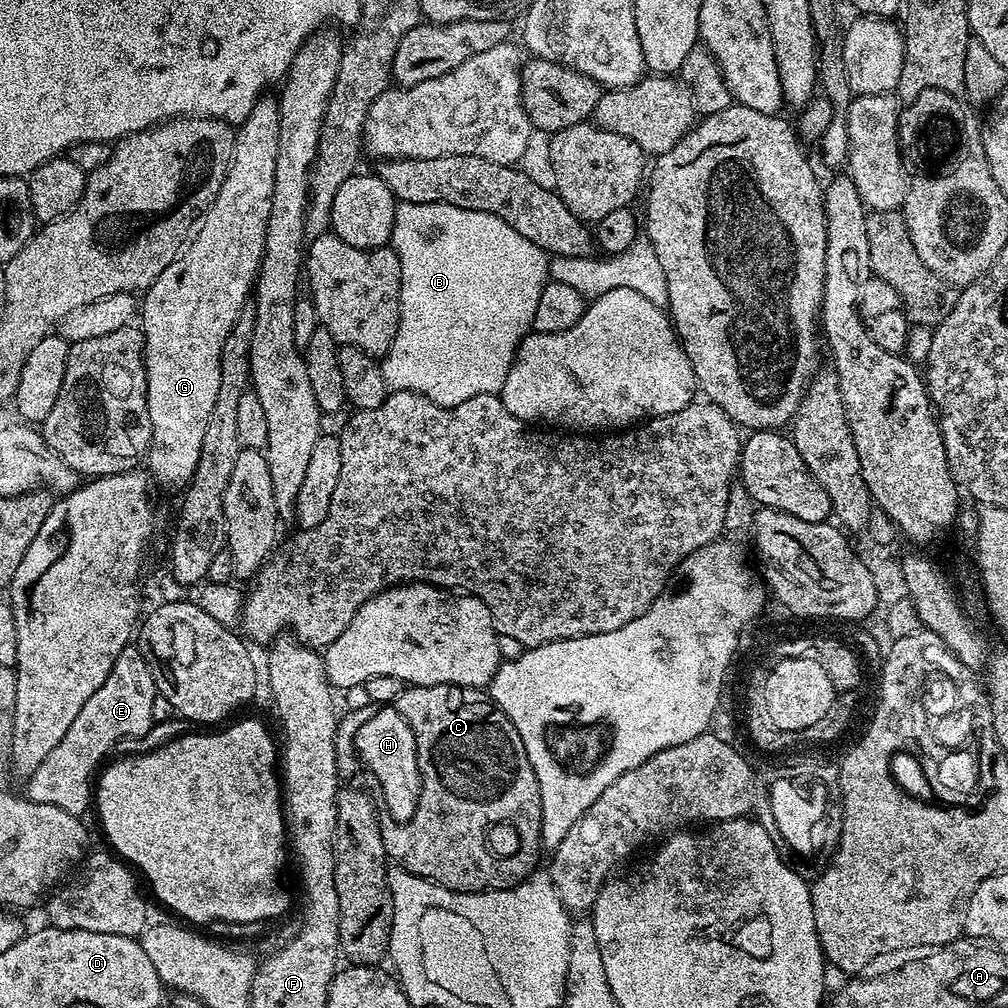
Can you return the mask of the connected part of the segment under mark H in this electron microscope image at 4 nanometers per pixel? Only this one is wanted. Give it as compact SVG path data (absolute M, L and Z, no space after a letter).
M382 706L373 711L372 716L366 720L353 733L354 746L362 763L374 774L380 788L380 797L389 816L395 823L408 823L419 808L421 792L421 776L417 766L417 740L414 738L410 726L392 706Z

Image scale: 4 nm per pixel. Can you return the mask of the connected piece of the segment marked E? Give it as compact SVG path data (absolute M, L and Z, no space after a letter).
M139 647L124 648L114 662L114 670L110 670L110 678L106 678L106 682L102 682L102 686L90 694L90 702L86 702L86 706L78 710L78 718L70 722L66 738L62 738L62 742L58 742L58 746L46 754L42 766L35 768L27 777L27 799L58 806L70 814L83 817L84 811L87 808L89 811L93 803L94 777L105 763L104 755L127 736L144 736L148 731L153 731L150 710L157 695L152 671Z

